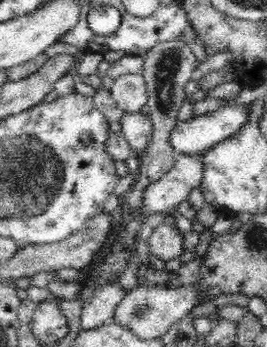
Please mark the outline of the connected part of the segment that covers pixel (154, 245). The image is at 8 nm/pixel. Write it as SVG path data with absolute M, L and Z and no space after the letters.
M160 224L153 229L147 242L149 253L156 255L165 262L176 259L184 253L183 236L178 232L178 228L168 224Z

